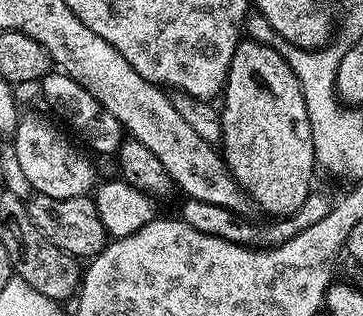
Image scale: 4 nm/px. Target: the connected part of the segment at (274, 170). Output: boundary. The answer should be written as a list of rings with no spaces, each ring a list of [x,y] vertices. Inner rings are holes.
[[[242,40],[238,42],[235,48],[235,56],[229,65],[229,77],[225,80],[225,88],[223,91],[223,99],[225,103],[220,103],[221,111],[221,141],[223,145],[223,157],[225,159],[225,167],[233,174],[233,179],[238,182],[241,189],[249,198],[250,203],[254,207],[257,206],[267,213],[273,214],[274,219],[284,220],[291,214],[297,214],[299,208],[302,207],[309,192],[314,189],[313,170],[317,166],[317,157],[315,157],[315,148],[313,147],[313,133],[311,132],[311,120],[307,117],[307,104],[303,100],[303,88],[299,88],[299,80],[295,76],[295,72],[289,67],[289,61],[286,60],[284,53],[280,49],[276,50],[276,45],[267,42],[254,42],[252,40]]]

